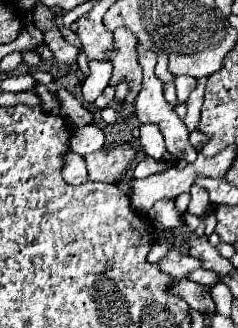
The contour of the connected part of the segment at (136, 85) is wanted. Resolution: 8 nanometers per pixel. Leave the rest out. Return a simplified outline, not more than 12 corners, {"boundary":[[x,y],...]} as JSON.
{"boundary":[[125,27],[113,31],[117,57],[111,61],[109,85],[129,79],[131,91],[123,119],[133,115],[133,99],[141,89],[137,37]]}

